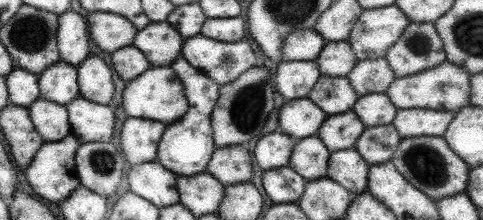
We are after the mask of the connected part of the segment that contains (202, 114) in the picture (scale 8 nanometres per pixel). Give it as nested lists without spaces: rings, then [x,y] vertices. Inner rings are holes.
[[[181,55],[173,60],[170,68],[183,84],[183,94],[187,98],[187,111],[181,119],[166,124],[158,141],[155,161],[177,176],[191,176],[206,171],[207,162],[216,148],[213,143],[213,131],[211,131],[211,112],[219,97],[220,86],[191,67]]]

